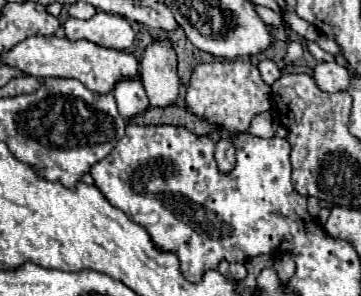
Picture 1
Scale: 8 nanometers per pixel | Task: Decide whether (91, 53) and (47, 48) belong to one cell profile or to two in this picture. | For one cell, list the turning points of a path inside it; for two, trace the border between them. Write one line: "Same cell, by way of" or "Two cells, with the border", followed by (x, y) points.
Same cell, by way of (57, 55)

